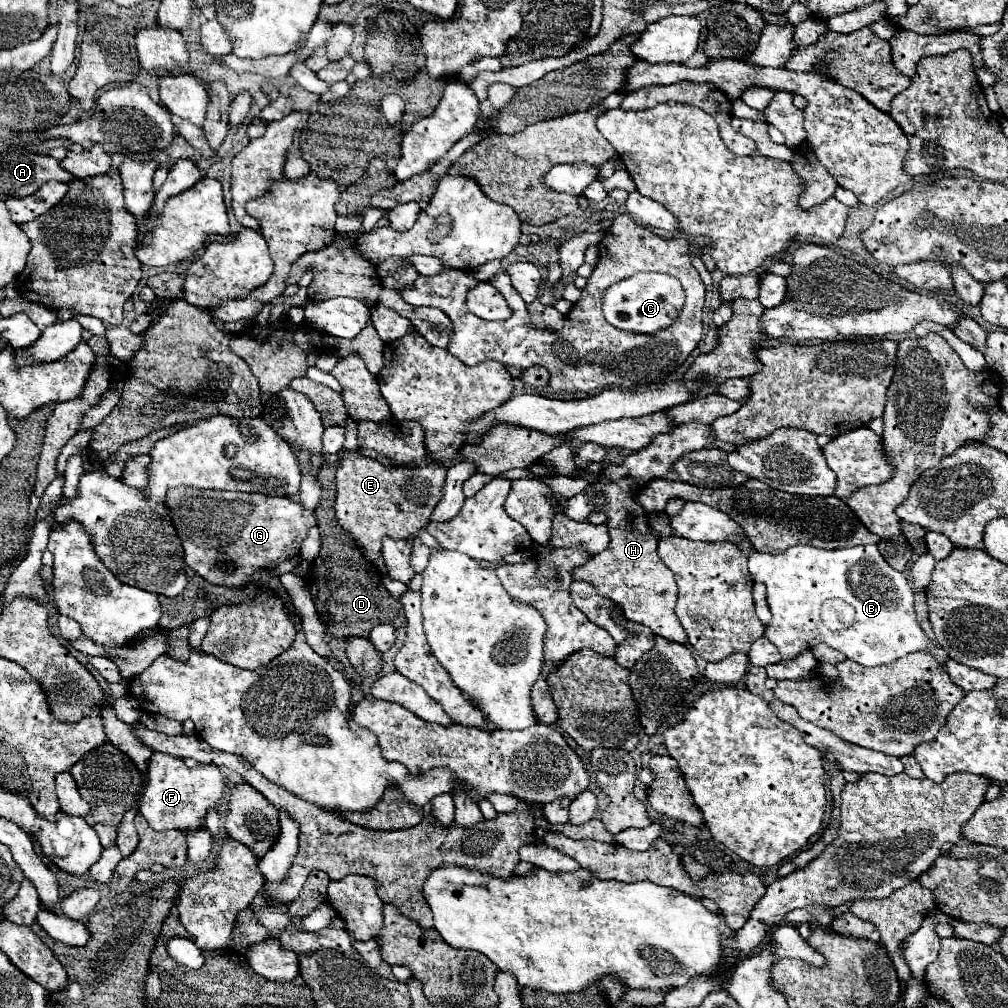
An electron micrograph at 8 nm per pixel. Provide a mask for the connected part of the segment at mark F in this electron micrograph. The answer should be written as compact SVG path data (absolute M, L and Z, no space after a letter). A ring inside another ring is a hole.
M153 752L139 812L155 830L199 830L205 827L207 808L219 806L227 786L225 774L217 766L187 768L177 756Z

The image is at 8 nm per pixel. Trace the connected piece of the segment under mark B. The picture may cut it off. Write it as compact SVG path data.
M799 544L779 556L751 550L749 572L767 586L773 618L763 636L777 646L783 660L823 642L861 666L881 666L929 646L915 618L911 584L883 560L877 546L819 550Z

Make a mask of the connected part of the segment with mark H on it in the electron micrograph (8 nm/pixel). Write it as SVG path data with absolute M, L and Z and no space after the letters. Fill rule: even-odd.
M703 422L683 424L683 428L675 428L675 432L669 432L667 436L655 436L655 440L647 448L633 452L629 458L625 458L623 464L607 466L605 472L601 474L601 480L587 486L589 496L593 496L595 492L603 492L607 498L607 504L603 506L603 514L607 514L609 518L605 524L611 534L611 544L603 552L587 560L585 566L579 566L579 570L573 572L573 578L587 580L589 584L595 586L599 594L617 602L623 608L623 616L627 620L643 624L651 628L653 634L673 642L687 640L673 612L675 600L677 600L675 576L659 560L657 540L647 532L643 508L639 508L639 504L635 504L633 498L649 480L669 476L673 462L683 452L709 448L713 442L715 442L715 434L711 430L711 424L703 424Z

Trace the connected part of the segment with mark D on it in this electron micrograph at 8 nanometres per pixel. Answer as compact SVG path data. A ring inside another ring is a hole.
M331 462L331 464L323 464L319 470L319 482L323 486L323 496L321 496L315 512L317 512L317 528L321 530L323 544L321 544L319 556L311 564L311 570L313 570L311 578L317 578L317 580L307 582L313 602L325 620L327 632L337 640L345 640L351 636L369 636L371 628L375 628L377 624L383 624L383 622L393 624L395 628L405 628L405 618L401 616L403 614L401 604L387 592L375 564L371 564L359 552L353 536L347 534L347 530L343 530L337 524L335 510L333 510L333 504L335 504L333 500L337 494L333 480L335 480L337 468L339 468L339 462ZM325 576L329 576L333 580L319 580Z

